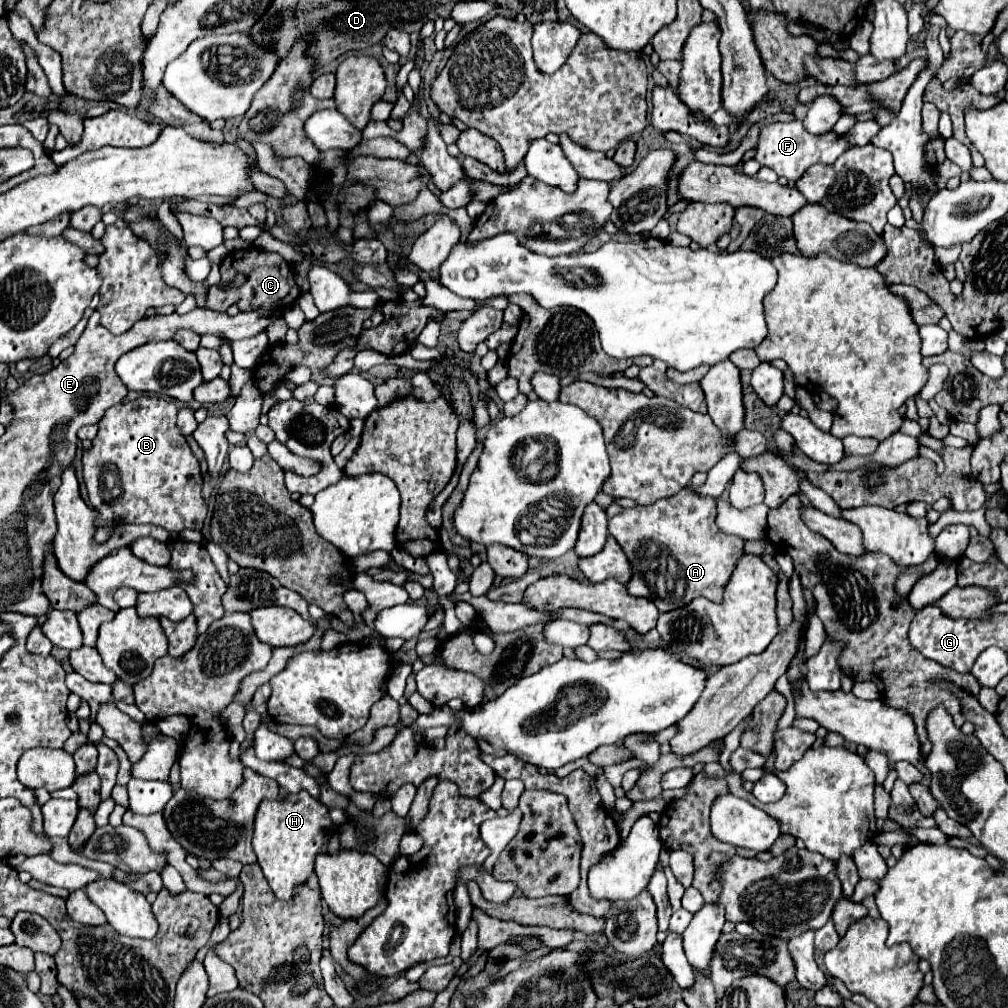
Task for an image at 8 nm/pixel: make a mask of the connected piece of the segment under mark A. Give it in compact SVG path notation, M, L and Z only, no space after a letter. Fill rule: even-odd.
M685 487L679 495L659 499L647 507L623 509L623 513L609 519L611 537L617 539L635 569L627 591L651 599L661 613L685 607L695 597L721 603L745 541L723 533L715 525L715 515L715 499L703 499Z

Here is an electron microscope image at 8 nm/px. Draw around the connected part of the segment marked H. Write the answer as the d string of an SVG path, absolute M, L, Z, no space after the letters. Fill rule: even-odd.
M301 791L297 795L287 795L283 801L263 801L255 817L253 851L257 861L273 889L273 893L289 901L295 895L295 887L305 885L315 871L315 857L327 853L327 839L333 833L335 823L329 817L329 809Z

